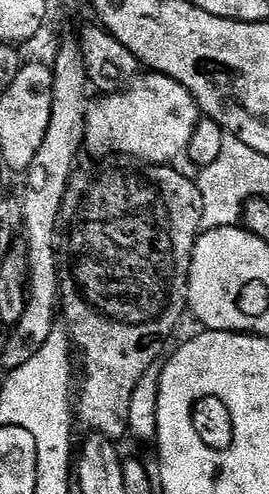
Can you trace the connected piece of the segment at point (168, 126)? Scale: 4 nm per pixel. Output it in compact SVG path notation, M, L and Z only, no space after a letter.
M144 76L135 79L129 88L123 88L120 92L99 95L99 100L87 107L84 143L86 152L102 156L98 158L117 154L144 164L166 166L187 151L200 121L197 102L183 84L170 76Z

